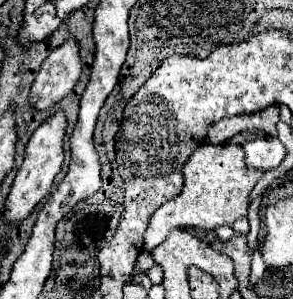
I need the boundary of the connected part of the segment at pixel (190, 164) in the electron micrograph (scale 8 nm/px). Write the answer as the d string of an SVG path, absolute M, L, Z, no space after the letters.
M201 145L187 161L183 169L185 185L177 199L161 205L145 231L145 249L155 249L161 241L165 241L171 229L199 227L199 229L217 229L223 225L233 225L239 217L247 215L249 207L249 191L259 181L263 173L253 173L245 165L241 145Z

